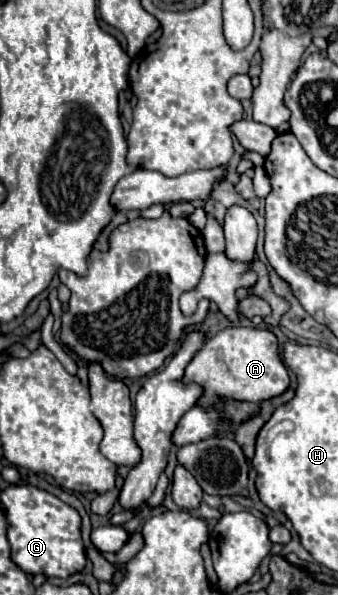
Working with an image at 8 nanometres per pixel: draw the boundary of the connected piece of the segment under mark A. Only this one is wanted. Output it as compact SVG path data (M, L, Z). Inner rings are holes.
M231 326L219 330L205 346L193 356L181 378L185 384L199 384L203 394L197 406L205 410L221 410L227 400L235 402L263 402L283 394L289 386L289 374L279 358L279 344L273 332L263 328Z

